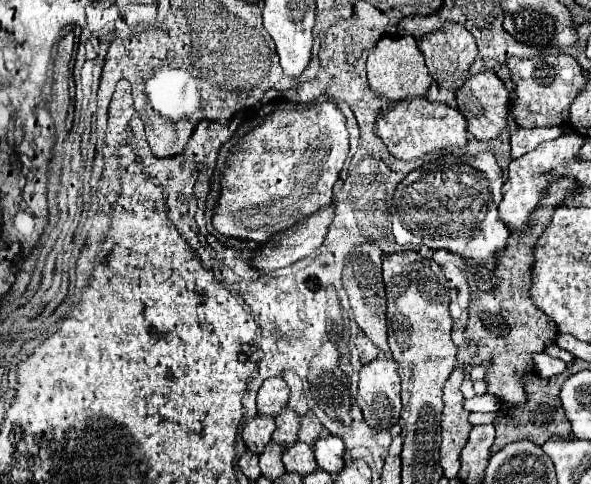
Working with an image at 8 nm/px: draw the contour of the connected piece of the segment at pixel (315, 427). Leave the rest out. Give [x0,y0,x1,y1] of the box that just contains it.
[299,410,321,446]

